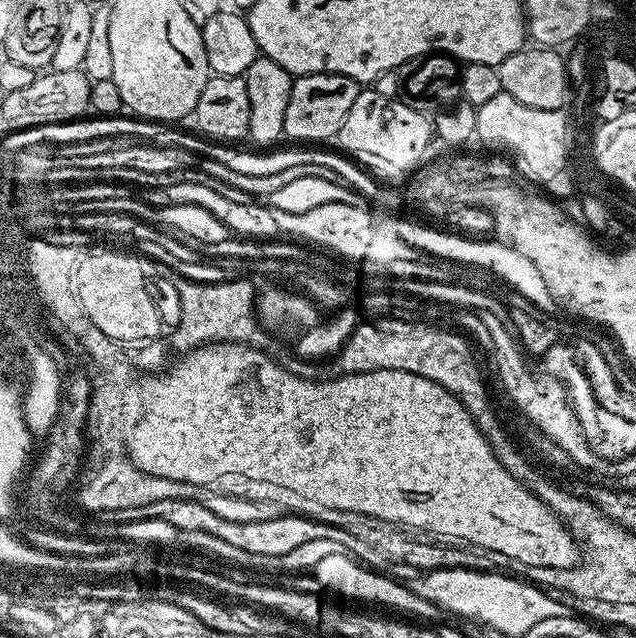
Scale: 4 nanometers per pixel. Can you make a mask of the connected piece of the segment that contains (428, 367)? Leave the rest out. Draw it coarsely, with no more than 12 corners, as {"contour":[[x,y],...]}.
{"contour":[[378,317],[336,355],[338,375],[400,369],[468,409],[495,457],[564,521],[606,531],[595,500],[518,463],[467,336]]}

